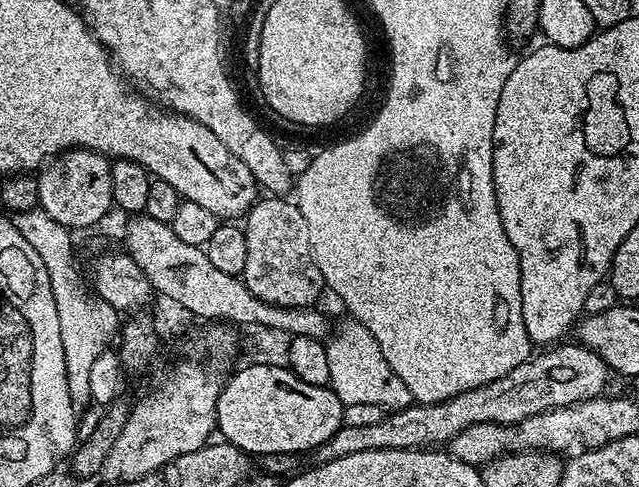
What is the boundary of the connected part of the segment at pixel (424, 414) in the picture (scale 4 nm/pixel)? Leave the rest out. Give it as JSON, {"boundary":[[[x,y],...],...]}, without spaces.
{"boundary":[[[560,342],[547,350],[537,351],[526,362],[522,362],[522,366],[514,366],[510,374],[502,374],[502,378],[494,378],[494,382],[486,382],[486,386],[466,390],[449,400],[437,404],[413,402],[408,408],[389,411],[382,422],[373,422],[370,426],[344,424],[333,436],[326,438],[322,446],[312,449],[311,463],[317,465],[334,462],[338,458],[346,458],[346,454],[358,454],[362,450],[428,450],[433,446],[447,445],[470,426],[517,424],[546,410],[605,395],[607,388],[604,387],[608,384],[608,376],[610,377],[607,362],[594,350],[585,348],[579,342],[568,343]]]}

